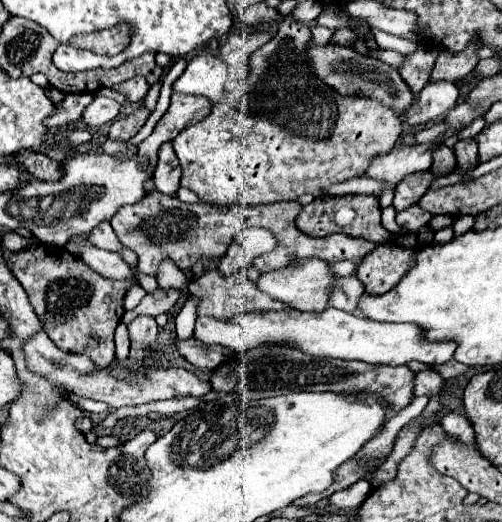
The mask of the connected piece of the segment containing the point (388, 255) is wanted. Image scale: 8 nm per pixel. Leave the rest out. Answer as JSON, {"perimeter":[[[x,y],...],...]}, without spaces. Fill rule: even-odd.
{"perimeter":[[[381,243],[357,267],[357,277],[365,285],[365,293],[379,295],[391,291],[391,287],[401,281],[401,277],[411,269],[413,263],[413,249]]]}

